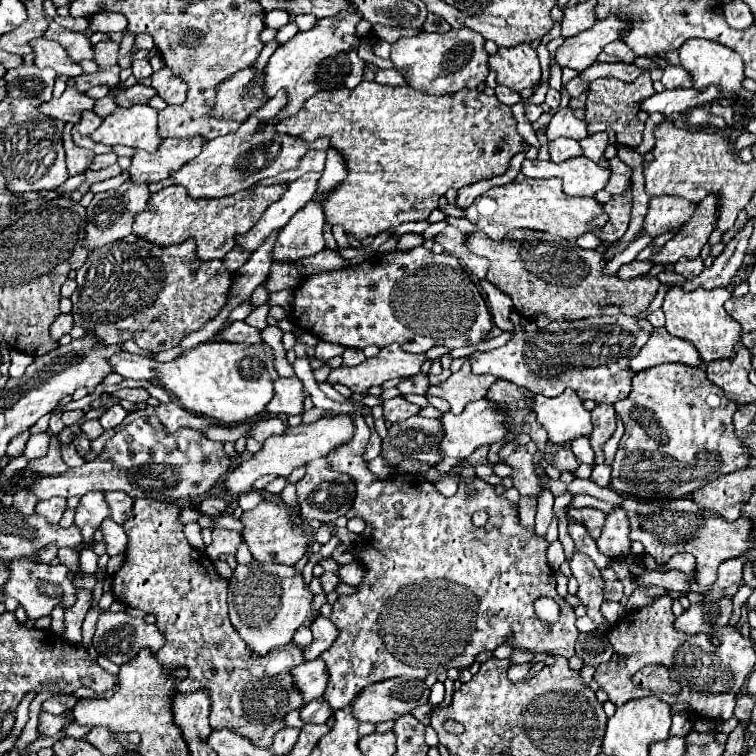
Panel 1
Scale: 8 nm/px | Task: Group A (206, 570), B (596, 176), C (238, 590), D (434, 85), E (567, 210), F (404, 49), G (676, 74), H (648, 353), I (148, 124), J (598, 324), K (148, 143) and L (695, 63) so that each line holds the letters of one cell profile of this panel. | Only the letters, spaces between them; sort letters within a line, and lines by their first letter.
A
B
C
D F
E
G
H
I K
J
L

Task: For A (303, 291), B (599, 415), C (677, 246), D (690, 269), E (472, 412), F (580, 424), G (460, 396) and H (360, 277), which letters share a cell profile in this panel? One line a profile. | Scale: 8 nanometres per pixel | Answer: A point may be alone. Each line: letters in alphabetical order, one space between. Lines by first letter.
A H
B
C
D
E
F
G

